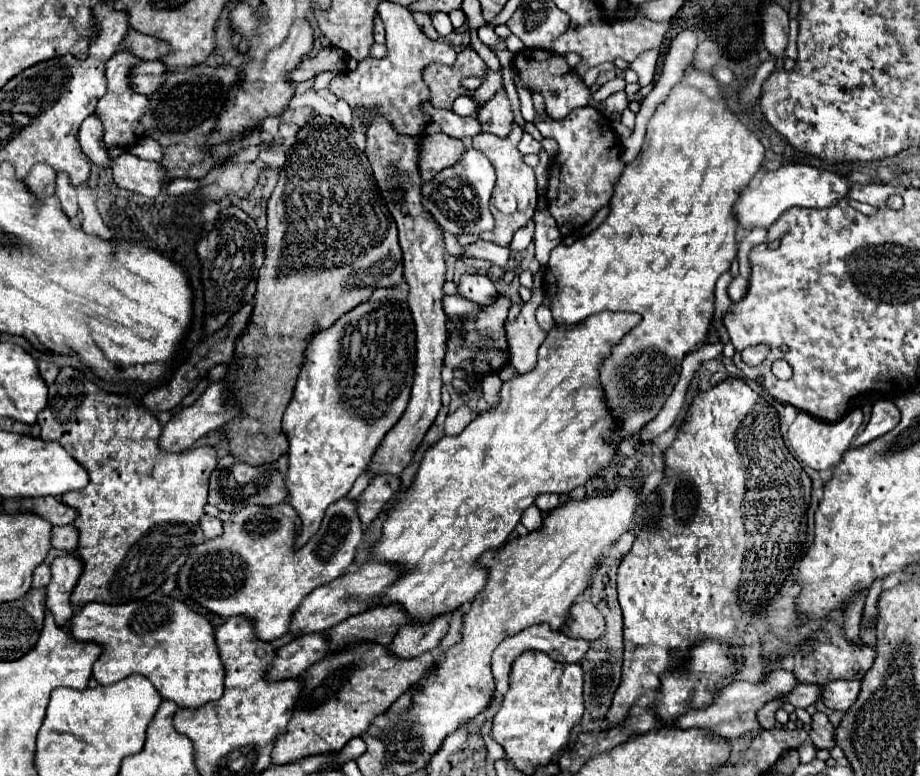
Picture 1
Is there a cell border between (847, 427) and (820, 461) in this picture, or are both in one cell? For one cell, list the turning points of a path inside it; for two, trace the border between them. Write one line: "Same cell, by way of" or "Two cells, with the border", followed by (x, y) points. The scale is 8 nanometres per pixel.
Same cell, by way of (834, 442)

